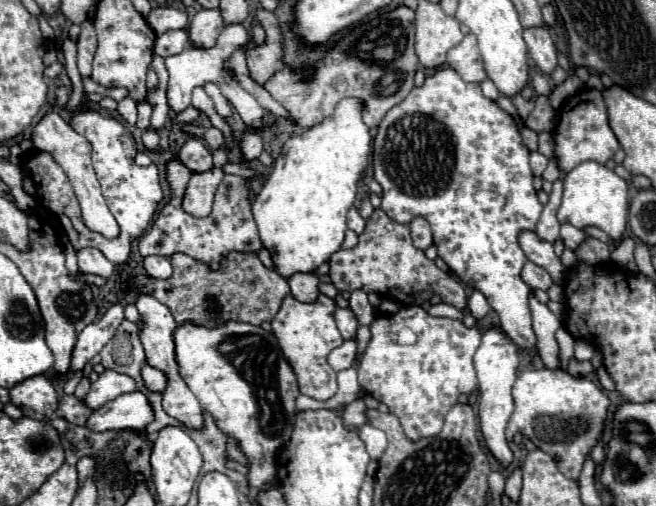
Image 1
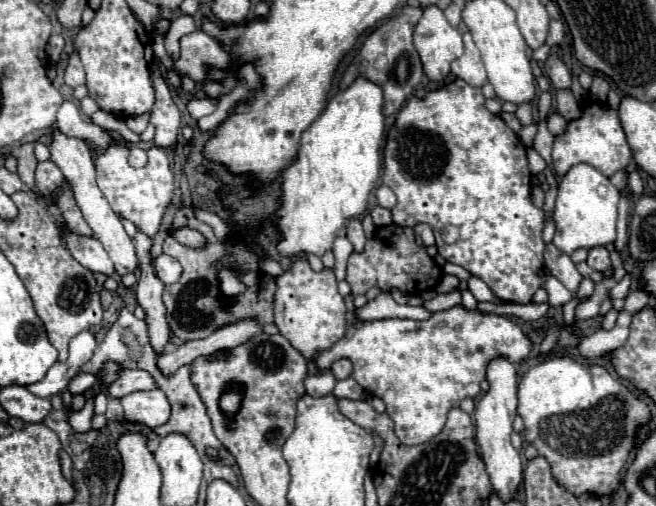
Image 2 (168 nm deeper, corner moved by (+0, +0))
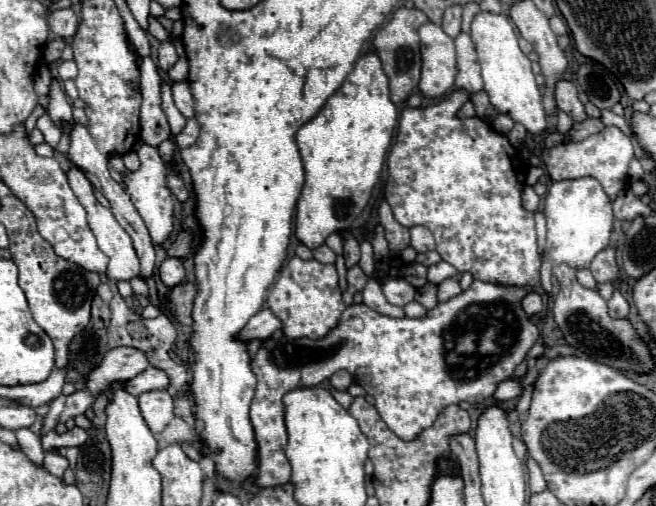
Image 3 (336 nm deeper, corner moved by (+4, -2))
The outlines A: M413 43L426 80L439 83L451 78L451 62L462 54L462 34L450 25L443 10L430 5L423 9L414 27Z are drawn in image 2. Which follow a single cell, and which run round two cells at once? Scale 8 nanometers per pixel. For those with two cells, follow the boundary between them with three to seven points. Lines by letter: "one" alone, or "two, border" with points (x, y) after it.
A: one

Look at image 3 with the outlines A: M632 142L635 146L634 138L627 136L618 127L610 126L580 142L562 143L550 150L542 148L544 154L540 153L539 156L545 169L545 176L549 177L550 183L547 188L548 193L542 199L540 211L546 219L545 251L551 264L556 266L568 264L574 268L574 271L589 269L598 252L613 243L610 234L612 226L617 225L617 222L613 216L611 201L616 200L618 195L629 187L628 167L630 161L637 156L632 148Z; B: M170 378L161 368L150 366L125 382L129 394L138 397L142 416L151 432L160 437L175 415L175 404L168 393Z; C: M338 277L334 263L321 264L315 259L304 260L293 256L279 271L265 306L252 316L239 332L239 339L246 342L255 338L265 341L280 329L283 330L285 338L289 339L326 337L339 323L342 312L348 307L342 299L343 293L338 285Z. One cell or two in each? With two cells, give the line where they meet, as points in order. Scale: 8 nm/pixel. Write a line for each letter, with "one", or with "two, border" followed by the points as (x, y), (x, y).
A: two, border (550, 182), (583, 176), (593, 177), (600, 184), (610, 201)
B: two, border (166, 389), (144, 391), (137, 396)
C: two, border (265, 305), (281, 322), (282, 328)

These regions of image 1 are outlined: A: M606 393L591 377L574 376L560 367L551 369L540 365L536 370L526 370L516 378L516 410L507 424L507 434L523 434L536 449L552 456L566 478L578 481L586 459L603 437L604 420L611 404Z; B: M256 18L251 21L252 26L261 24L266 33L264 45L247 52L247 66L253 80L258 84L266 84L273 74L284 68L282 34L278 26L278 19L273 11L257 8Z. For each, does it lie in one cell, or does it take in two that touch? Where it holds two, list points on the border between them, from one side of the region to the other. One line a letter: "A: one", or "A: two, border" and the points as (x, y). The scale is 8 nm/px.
A: one
B: one

